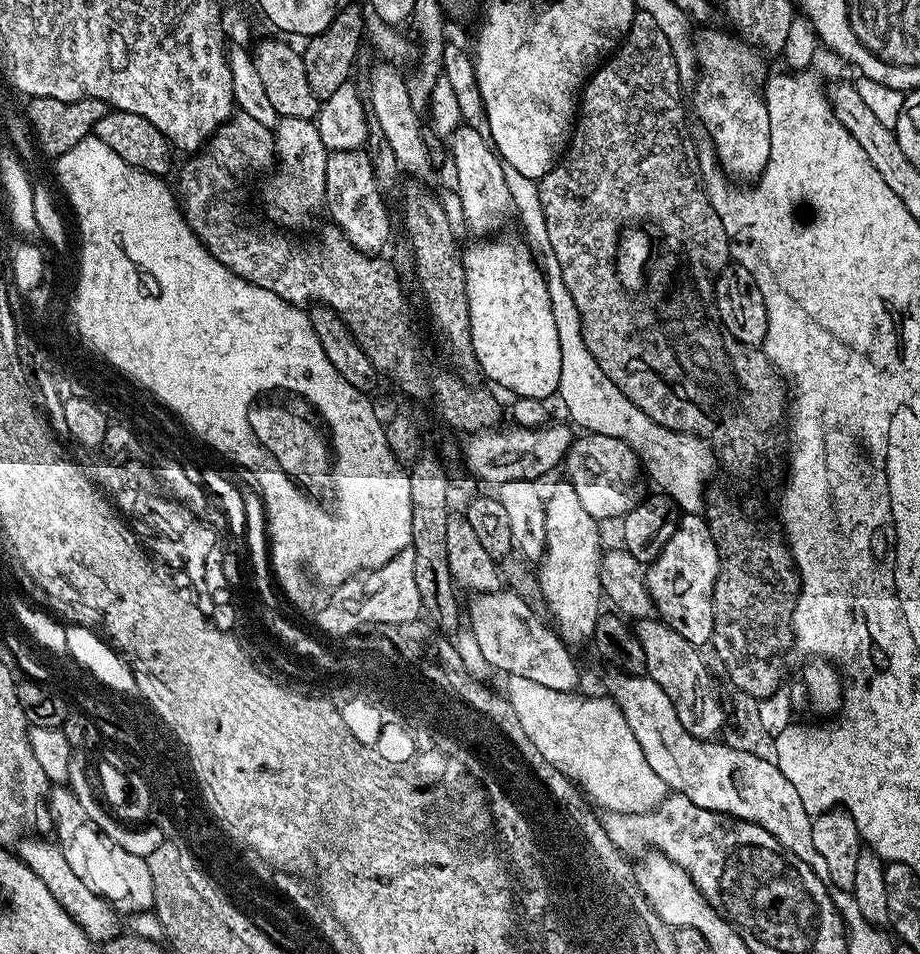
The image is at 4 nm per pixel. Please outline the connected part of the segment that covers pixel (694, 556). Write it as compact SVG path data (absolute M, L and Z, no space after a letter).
M700 514L681 515L680 525L674 530L670 542L662 546L662 554L652 564L647 565L644 577L648 583L648 593L652 599L655 615L668 624L676 633L682 634L686 642L704 646L711 641L714 630L714 582L718 578L718 547L708 528L705 517Z

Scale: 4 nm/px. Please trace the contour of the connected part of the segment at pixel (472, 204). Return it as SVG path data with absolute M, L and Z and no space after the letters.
M466 123L453 130L450 137L450 160L456 167L456 192L460 195L460 208L464 211L464 220L477 232L477 237L488 238L507 222L508 214L513 211L510 192L506 188L505 175L502 174L501 159L496 154L490 140L478 134L477 130L471 129Z

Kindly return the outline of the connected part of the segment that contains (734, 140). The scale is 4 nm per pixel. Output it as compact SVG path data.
M704 32L701 36L695 37L694 60L698 65L698 75L694 80L696 89L692 92L690 108L694 116L696 111L701 126L708 131L707 139L716 151L716 159L720 161L721 168L733 181L759 180L770 158L770 114L766 110L766 102L762 95L762 77L765 72L759 54L746 41L739 40L728 32Z

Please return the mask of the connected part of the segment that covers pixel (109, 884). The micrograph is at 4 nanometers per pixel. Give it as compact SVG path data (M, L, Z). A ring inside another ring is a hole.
M56 786L48 797L48 810L51 823L56 824L58 846L69 864L70 870L94 890L102 899L107 900L117 913L135 914L146 912L154 902L154 886L150 878L148 861L138 854L130 854L130 850L122 850L110 838L106 838L97 828L88 823L86 810L82 810L82 802L67 786Z

